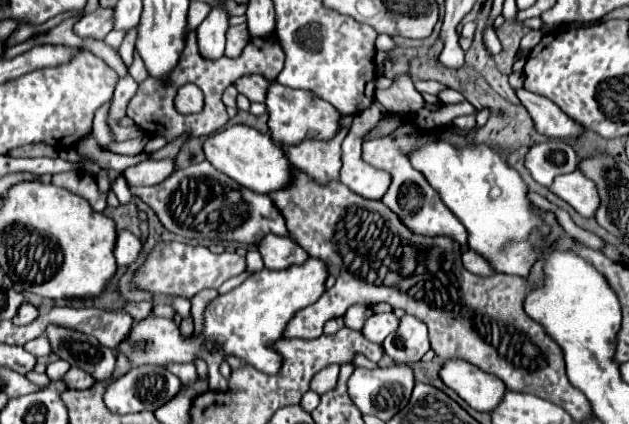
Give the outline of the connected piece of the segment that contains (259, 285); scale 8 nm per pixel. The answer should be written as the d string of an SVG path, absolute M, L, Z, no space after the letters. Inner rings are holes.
M309 258L305 264L281 272L261 270L249 276L241 286L217 296L207 304L203 312L203 330L197 336L185 338L171 318L149 316L133 322L129 336L117 344L115 352L123 354L131 362L131 368L145 364L165 368L167 364L193 364L197 358L203 358L209 366L209 390L213 392L224 392L228 388L228 380L219 372L219 366L227 360L227 356L237 356L245 364L274 375L283 364L283 356L273 348L273 344L283 340L287 322L301 308L319 300L319 296L325 292L325 278L327 268L317 258Z

